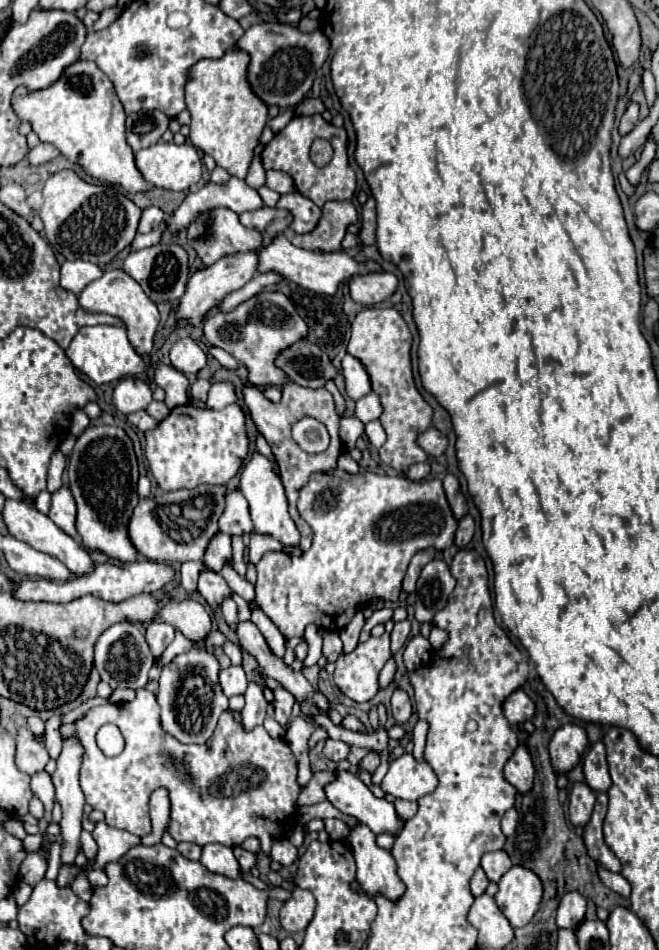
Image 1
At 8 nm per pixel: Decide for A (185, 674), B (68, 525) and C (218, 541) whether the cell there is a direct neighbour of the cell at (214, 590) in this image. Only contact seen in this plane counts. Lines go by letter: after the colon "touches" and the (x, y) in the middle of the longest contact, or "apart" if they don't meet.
A: apart
B: apart
C: touches (211, 568)

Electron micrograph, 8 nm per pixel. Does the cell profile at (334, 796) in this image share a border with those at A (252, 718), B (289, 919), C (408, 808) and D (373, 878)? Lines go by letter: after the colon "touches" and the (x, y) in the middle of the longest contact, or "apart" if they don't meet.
A: apart
B: apart
C: touches (396, 813)
D: touches (368, 827)

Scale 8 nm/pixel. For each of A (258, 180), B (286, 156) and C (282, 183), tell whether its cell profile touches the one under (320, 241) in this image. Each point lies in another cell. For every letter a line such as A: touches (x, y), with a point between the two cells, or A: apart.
A: apart
B: touches (335, 199)
C: apart

